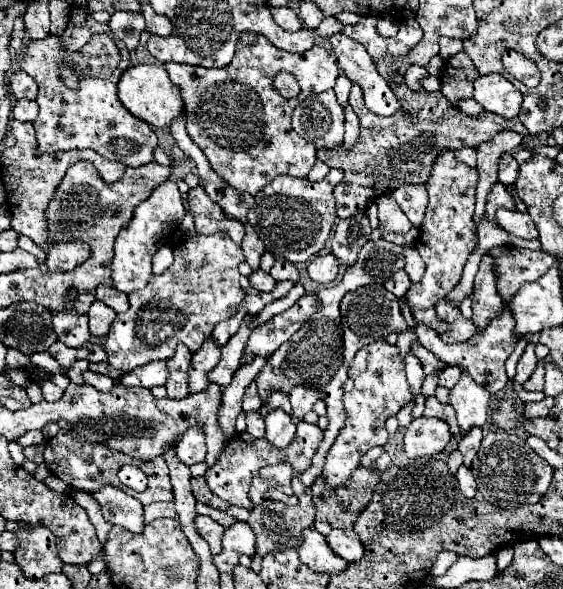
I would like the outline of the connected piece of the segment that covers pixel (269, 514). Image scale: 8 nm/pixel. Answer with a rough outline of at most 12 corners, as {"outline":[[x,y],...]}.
{"outline":[[293,478],[297,506],[263,500],[247,524],[261,558],[299,548],[315,522],[311,490]]}

